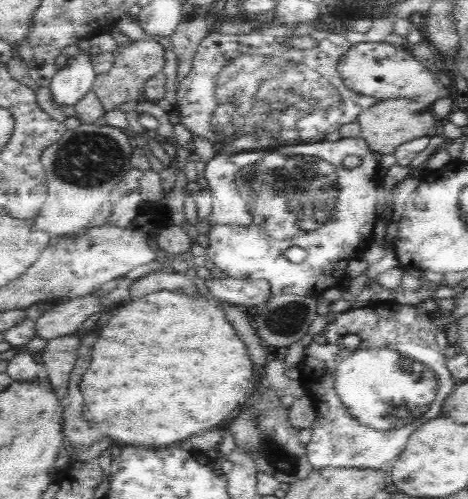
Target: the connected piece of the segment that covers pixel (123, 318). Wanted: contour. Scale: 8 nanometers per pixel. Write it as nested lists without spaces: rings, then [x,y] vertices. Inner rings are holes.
[[[161,290],[121,304],[100,331],[92,353],[92,365],[80,383],[84,396],[83,417],[96,423],[104,433],[126,441],[122,445],[146,443],[166,447],[170,443],[177,445],[198,431],[224,428],[240,406],[249,401],[246,395],[253,392],[258,379],[251,349],[238,335],[228,315],[225,302],[211,292],[196,291],[194,295],[186,295],[180,291]]]

